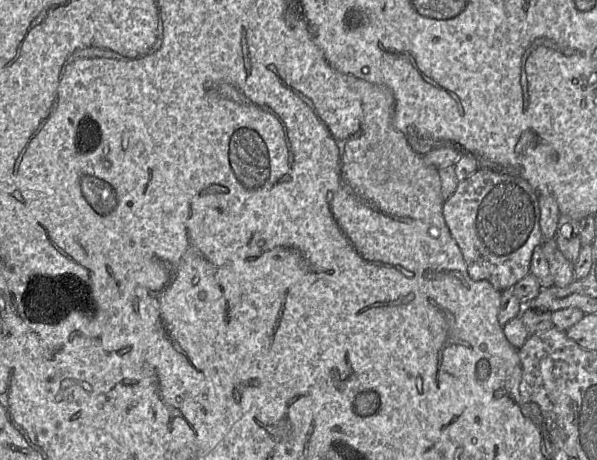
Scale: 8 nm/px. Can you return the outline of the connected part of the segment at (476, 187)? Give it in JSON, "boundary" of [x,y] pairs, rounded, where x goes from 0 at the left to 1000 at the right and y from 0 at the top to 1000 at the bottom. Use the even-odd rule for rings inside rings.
{"boundary":[[[807,363],[769,396],[759,424],[744,439],[742,470],[774,548],[784,598],[791,609],[814,609],[829,628],[843,633],[888,593],[891,550],[911,526],[905,498],[901,426],[898,411],[878,387]]]}

